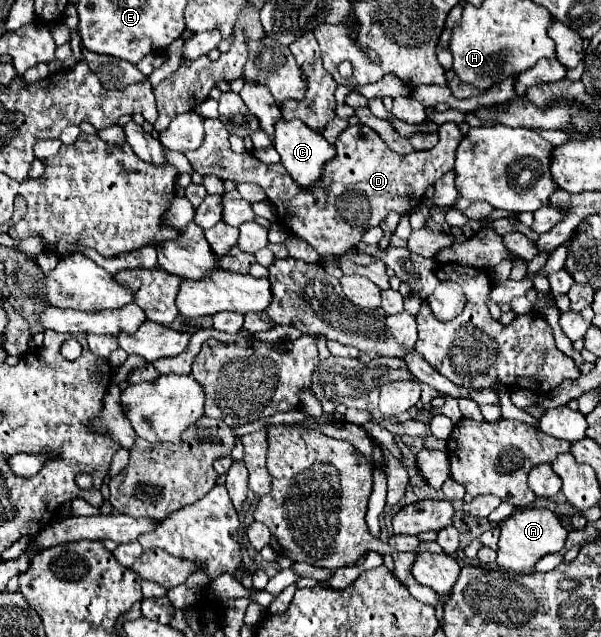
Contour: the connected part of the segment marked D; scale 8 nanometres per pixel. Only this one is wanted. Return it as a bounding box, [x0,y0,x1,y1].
[185,119,463,257]

